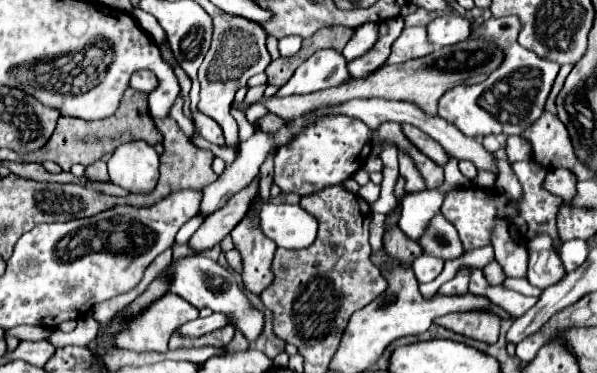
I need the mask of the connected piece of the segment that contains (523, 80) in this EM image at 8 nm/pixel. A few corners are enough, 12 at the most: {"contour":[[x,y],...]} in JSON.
{"contour":[[516,16],[472,36],[504,48],[488,80],[452,88],[438,114],[466,136],[520,134],[560,64],[516,42]]}

